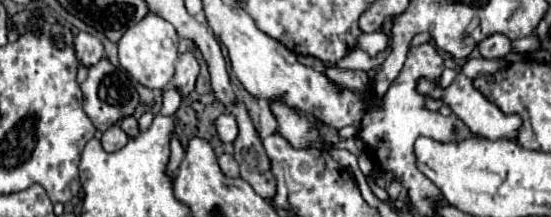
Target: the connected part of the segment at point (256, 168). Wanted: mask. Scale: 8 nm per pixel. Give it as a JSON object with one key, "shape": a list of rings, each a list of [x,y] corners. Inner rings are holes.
{"shape":[[[242,101],[232,103],[228,111],[236,117],[240,129],[234,141],[234,159],[240,165],[240,177],[248,181],[260,197],[270,201],[276,195],[276,179],[270,171],[270,161],[262,147],[262,139],[254,129],[250,113]]]}

